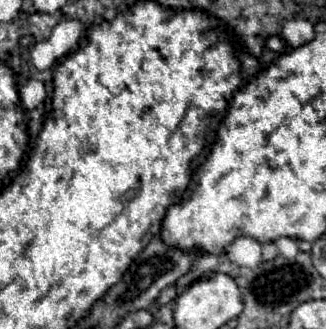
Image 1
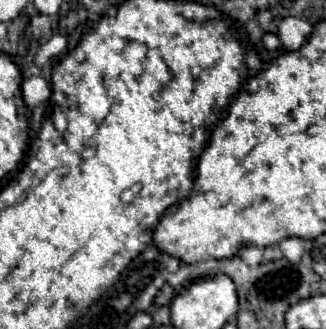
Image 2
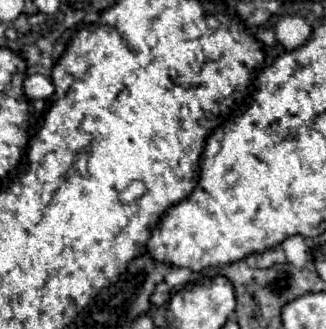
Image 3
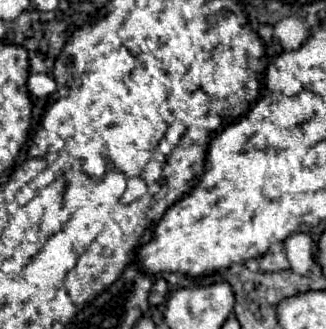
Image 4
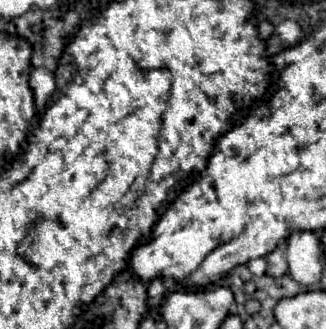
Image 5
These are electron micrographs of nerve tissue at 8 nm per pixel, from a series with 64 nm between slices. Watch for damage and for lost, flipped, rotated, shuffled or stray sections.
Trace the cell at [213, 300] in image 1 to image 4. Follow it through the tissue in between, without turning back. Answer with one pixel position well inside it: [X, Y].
[196, 313]

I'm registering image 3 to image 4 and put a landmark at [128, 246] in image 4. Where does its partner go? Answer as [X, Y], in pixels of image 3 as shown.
[128, 246]

